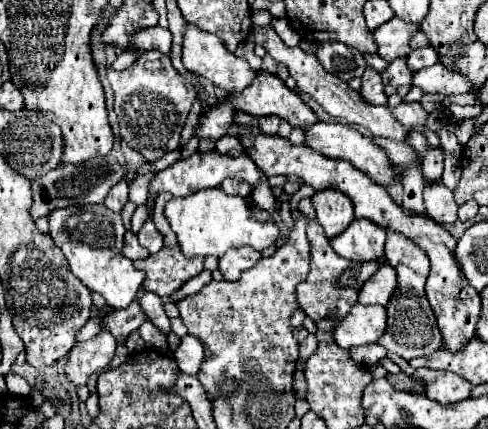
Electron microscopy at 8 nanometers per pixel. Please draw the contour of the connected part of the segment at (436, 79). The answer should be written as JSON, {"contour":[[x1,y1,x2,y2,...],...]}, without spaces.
{"contour":[[434,64,432,68,424,68,414,74,412,84,420,86,424,92,430,94,466,94,472,88,472,82,454,68,444,68,444,64]]}

